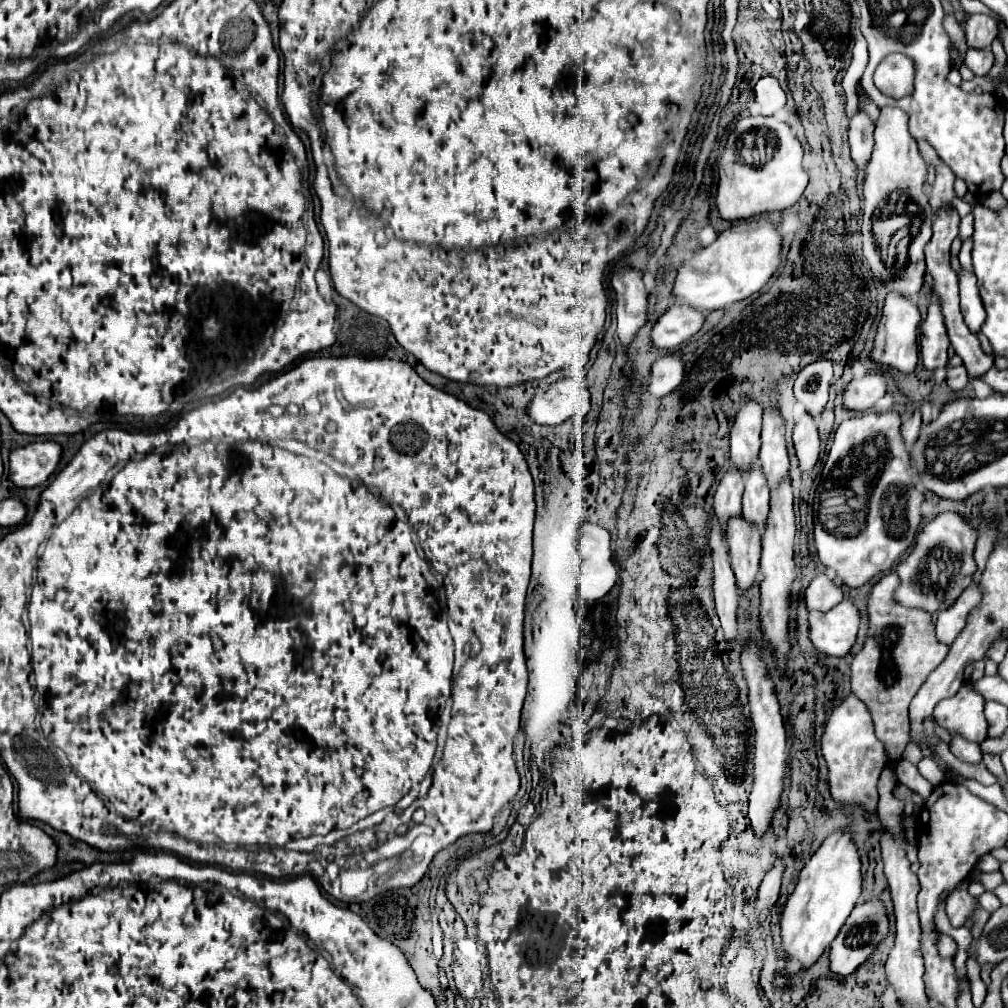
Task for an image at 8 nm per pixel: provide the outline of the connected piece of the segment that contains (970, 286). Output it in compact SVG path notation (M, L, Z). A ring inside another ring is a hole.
M959 271L959 287L961 287L961 313L971 331L979 333L985 323L985 309L981 303L981 295L977 291L977 281L971 271Z

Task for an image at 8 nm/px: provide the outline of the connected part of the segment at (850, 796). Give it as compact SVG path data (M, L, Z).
M853 693L827 717L825 733L821 737L821 751L829 767L829 785L833 799L841 803L859 803L873 811L879 799L879 773L885 765L889 765L889 759L885 755L883 743L873 733L873 719L869 715L869 709Z

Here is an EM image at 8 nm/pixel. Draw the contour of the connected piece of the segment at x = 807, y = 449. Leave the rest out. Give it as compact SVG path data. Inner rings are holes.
M803 415L801 421L793 429L793 445L795 445L795 455L799 459L799 469L803 473L811 471L815 463L819 461L819 433L815 419L811 415Z

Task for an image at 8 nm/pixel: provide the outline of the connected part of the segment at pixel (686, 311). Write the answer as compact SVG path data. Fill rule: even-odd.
M673 305L659 317L657 325L653 327L651 331L653 345L667 351L675 351L701 329L703 321L705 313L683 305Z

